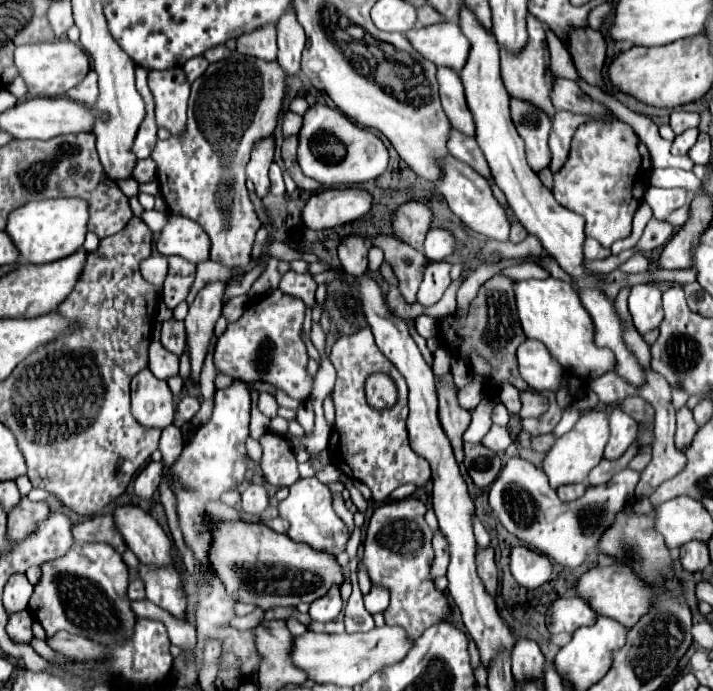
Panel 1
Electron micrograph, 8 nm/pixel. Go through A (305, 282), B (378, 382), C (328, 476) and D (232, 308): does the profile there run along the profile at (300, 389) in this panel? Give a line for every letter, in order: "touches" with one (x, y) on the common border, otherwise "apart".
A: touches (293, 295)
B: apart
C: apart
D: touches (241, 315)

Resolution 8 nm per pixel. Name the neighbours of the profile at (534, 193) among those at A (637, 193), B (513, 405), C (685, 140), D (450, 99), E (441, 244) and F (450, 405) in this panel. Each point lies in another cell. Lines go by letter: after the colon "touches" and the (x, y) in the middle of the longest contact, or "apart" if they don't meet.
A: touches (570, 211)
B: apart
C: apart
D: touches (466, 103)
E: apart
F: apart

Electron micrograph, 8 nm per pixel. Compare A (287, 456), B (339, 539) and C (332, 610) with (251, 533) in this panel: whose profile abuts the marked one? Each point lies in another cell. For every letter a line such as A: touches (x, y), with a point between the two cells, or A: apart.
A: apart
B: touches (310, 545)
C: touches (325, 593)

